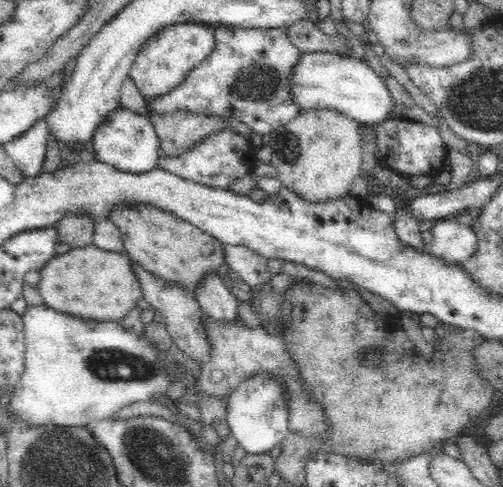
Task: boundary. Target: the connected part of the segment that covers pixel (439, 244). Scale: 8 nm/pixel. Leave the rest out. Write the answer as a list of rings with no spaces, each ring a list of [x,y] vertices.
[[[452,217],[433,223],[430,254],[443,264],[463,266],[477,250],[477,235],[471,227],[457,224]]]

